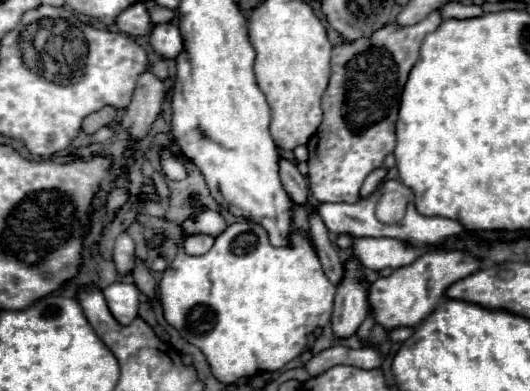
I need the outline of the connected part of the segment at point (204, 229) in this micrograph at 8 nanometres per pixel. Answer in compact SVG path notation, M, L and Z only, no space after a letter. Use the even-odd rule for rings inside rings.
M204 208L196 218L188 218L182 222L184 234L208 234L208 236L218 236L226 228L226 220L220 212Z

